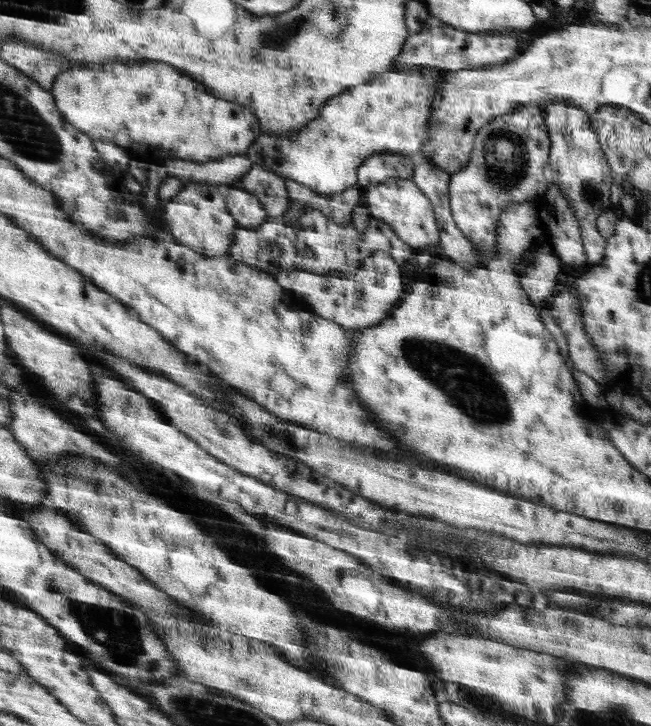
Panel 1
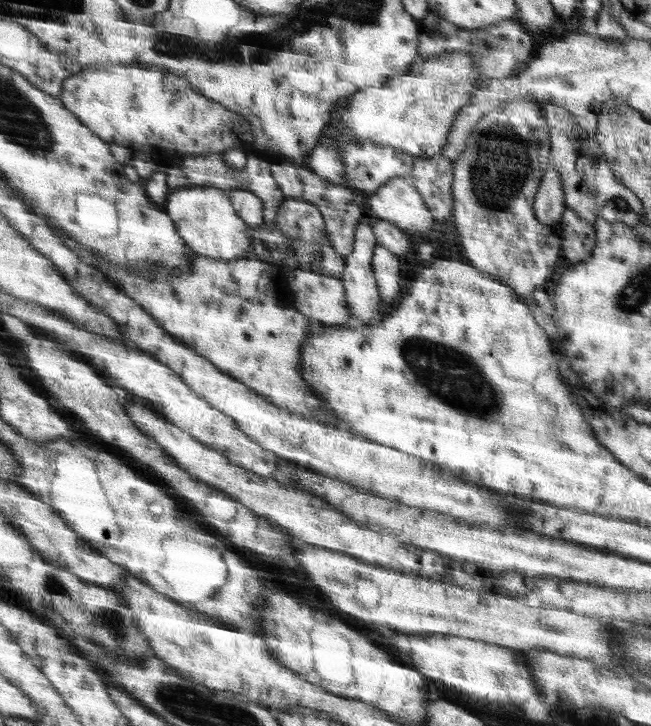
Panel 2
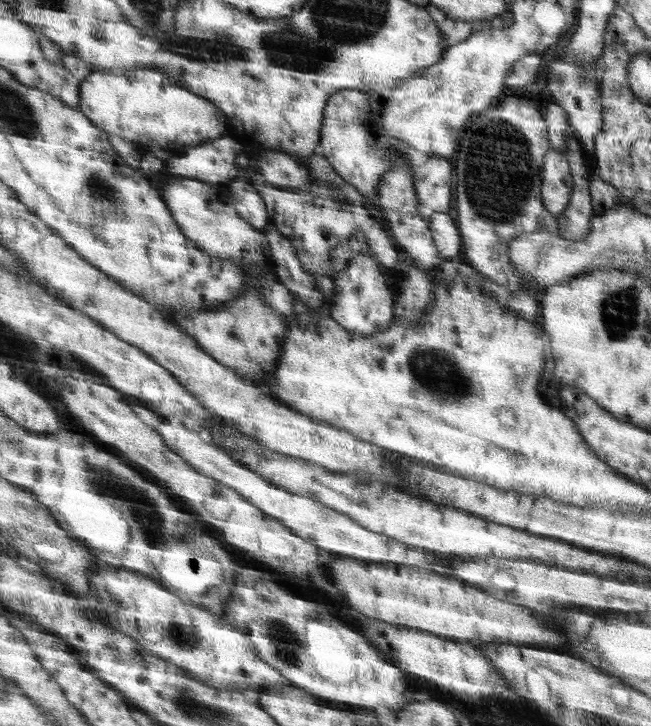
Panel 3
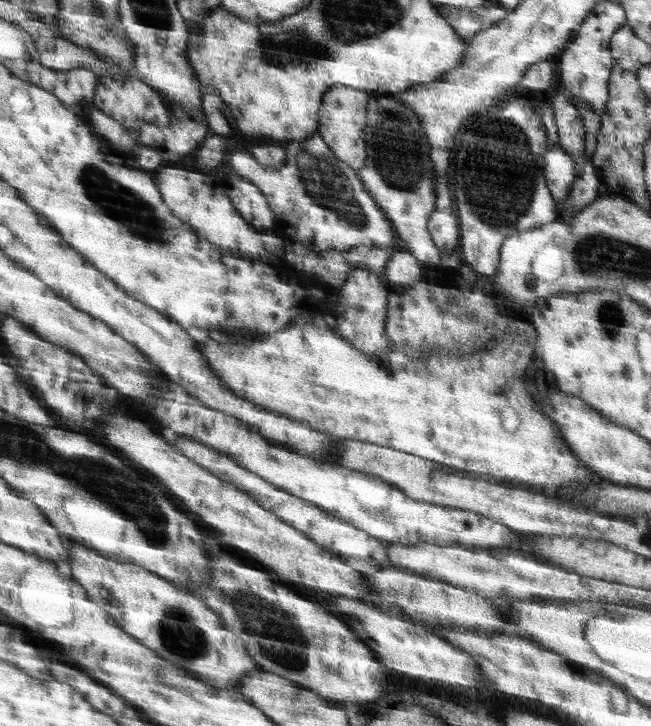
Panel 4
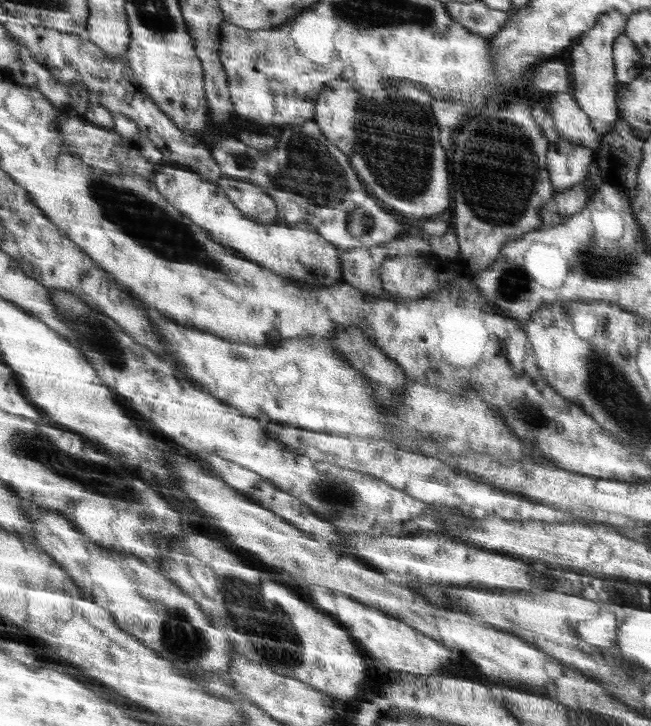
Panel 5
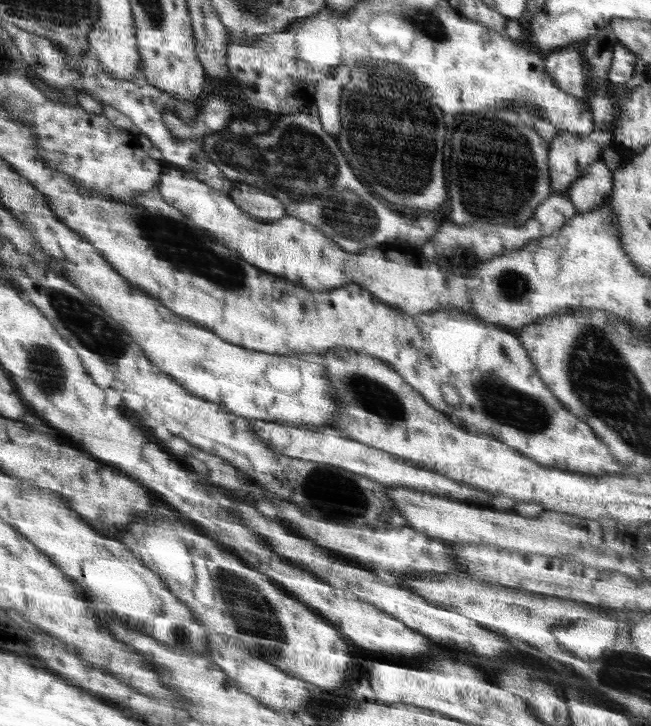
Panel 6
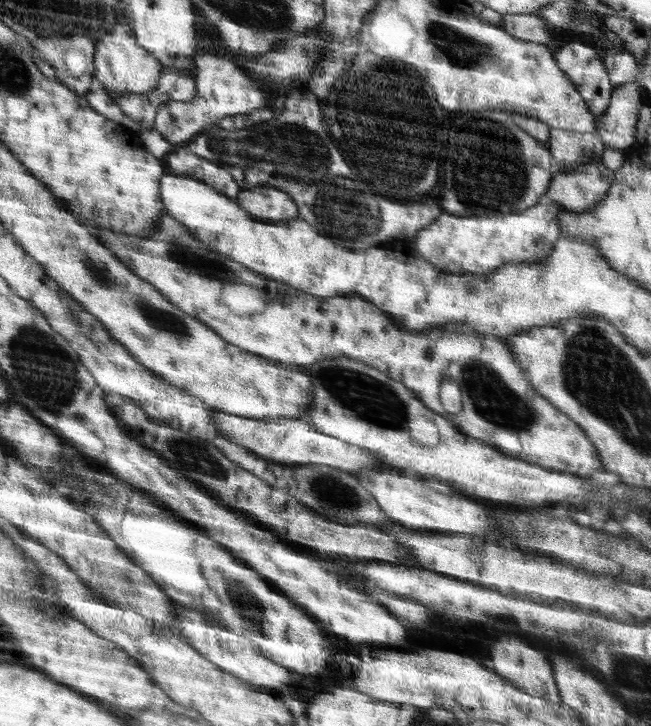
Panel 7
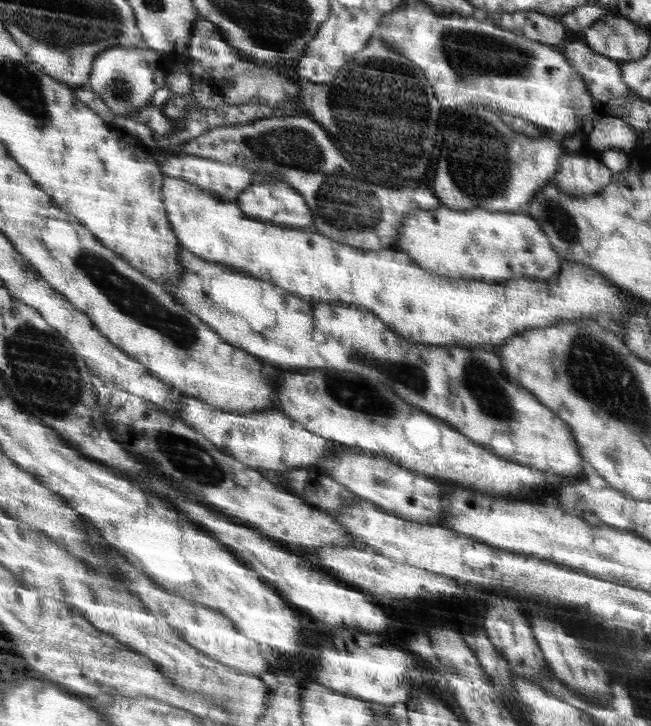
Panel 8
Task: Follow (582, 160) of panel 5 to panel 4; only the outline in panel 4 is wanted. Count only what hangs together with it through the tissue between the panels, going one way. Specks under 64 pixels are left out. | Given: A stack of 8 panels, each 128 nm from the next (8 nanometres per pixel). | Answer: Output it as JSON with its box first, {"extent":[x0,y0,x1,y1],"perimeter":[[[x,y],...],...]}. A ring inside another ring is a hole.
{"extent":[545,146,577,205],"perimeter":[[[555,146],[546,155],[545,164],[546,180],[553,193],[554,201],[556,205],[564,203],[577,179],[574,160],[560,146]]]}

